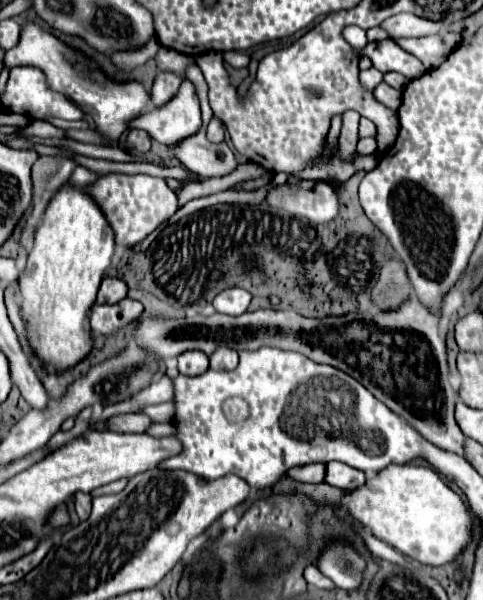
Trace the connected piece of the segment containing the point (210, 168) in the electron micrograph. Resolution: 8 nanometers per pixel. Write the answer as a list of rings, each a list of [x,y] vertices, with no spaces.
[[[204,94],[202,100],[202,130],[194,134],[192,138],[186,138],[176,148],[172,148],[172,154],[190,170],[196,172],[200,178],[220,178],[236,170],[238,162],[232,154],[232,150],[222,144],[212,144],[206,140],[206,124],[212,118],[212,110],[208,106],[208,96]]]

